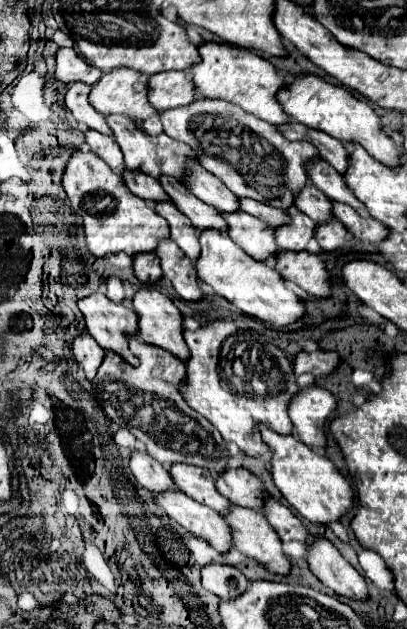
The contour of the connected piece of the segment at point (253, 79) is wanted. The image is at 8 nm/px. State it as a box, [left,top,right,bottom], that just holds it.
[190,41,288,125]

